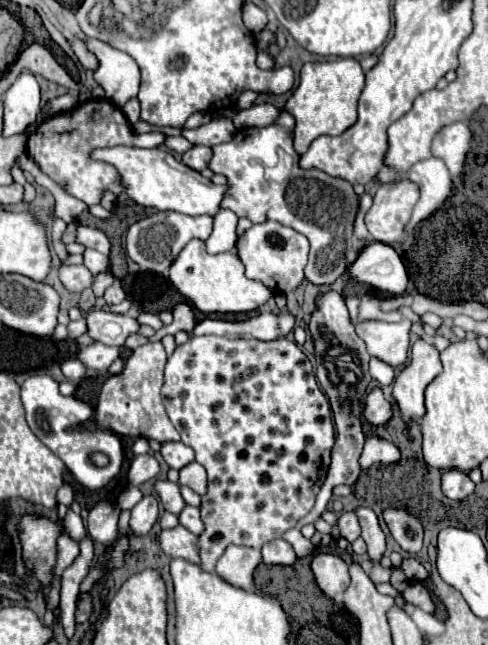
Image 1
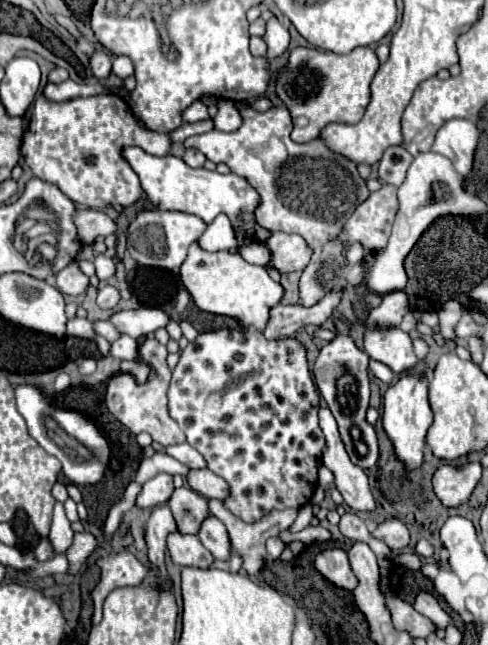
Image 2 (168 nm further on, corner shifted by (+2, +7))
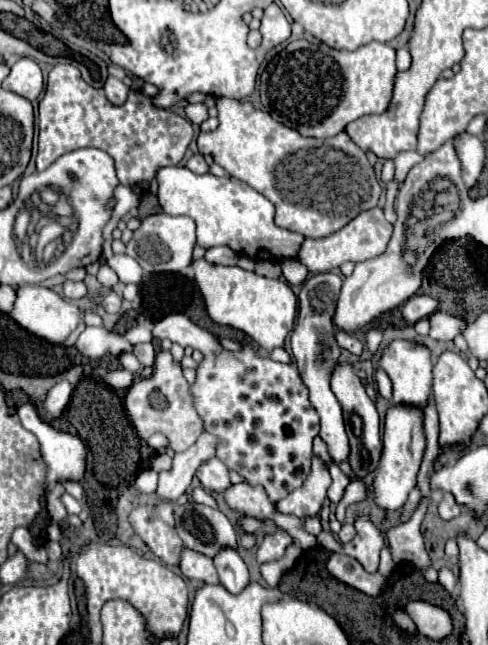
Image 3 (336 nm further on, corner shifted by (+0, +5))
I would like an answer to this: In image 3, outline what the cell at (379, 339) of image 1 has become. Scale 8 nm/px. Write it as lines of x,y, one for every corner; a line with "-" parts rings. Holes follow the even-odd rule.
394,340
384,350
380,366
392,380
390,404
426,408
426,402
432,394
432,352
426,346
416,344
416,342
408,342
408,340

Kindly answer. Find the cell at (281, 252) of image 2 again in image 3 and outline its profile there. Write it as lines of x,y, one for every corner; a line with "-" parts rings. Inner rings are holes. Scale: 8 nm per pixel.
372,208
372,210
360,212
352,222
348,222
344,228
340,228
338,232
334,232
326,238
316,238
316,240
306,238
300,248
298,260
312,274
330,272
332,268
340,268
344,262
364,262
364,260
380,256
386,250
390,236
392,236
392,224
386,222
384,212
380,208

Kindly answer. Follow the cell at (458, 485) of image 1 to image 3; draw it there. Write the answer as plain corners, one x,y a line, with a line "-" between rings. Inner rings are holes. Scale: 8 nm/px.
444,492
442,500
440,500
440,506
438,506
440,518
442,518
442,520
452,520
452,518
460,516
460,512
462,512
462,506
456,504
456,500
452,498
452,494

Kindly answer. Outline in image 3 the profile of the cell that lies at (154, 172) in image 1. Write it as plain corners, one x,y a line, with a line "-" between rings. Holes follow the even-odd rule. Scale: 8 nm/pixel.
186,166
160,168
156,178
162,210
170,216
190,216
196,222
196,244
204,250
214,246
230,246
236,254
248,256
252,260
298,258
298,250
304,242
304,236
278,228
274,224
274,204
248,184
230,176
198,176

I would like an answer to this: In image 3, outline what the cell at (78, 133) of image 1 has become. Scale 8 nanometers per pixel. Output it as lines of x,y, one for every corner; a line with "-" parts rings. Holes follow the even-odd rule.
58,64
50,70
46,80
46,94
38,106
38,128
40,128
40,150
36,158
38,170
46,170
52,162
56,162
62,154
70,150
90,146
104,150
114,158
116,176
124,186
138,186
138,182
152,180
162,166
176,166
184,158
186,148
192,140
190,120
186,120
184,116
168,108
154,106
152,98
146,96
142,90
132,90
124,106
112,106
106,100
103,89
84,82
80,70
72,64

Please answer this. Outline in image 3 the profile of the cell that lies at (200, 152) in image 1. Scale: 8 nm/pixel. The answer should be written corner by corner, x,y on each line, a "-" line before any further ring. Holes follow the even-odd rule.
202,154
192,156
192,158
186,162
186,168
188,168
188,170
192,170
194,174
206,174
206,172
208,172
208,164
204,162

